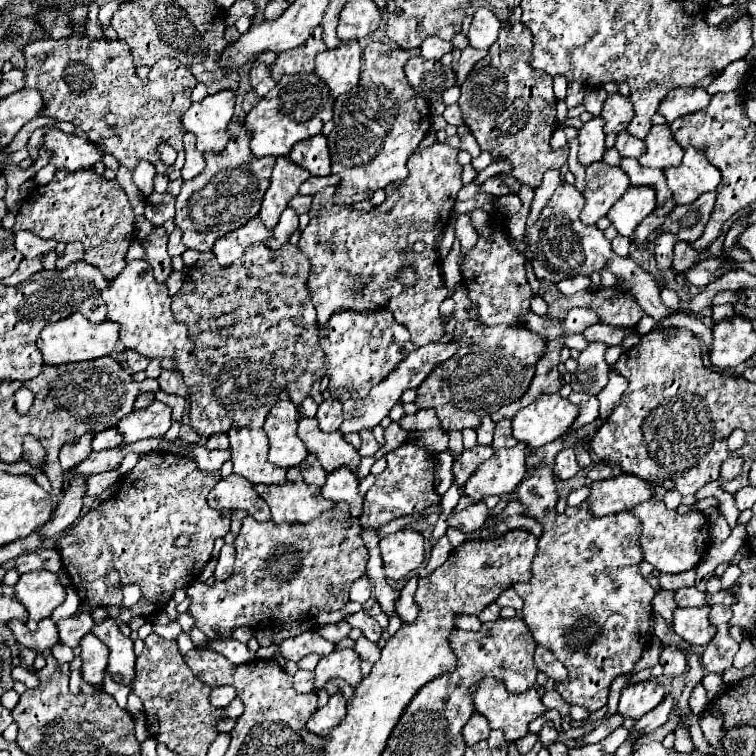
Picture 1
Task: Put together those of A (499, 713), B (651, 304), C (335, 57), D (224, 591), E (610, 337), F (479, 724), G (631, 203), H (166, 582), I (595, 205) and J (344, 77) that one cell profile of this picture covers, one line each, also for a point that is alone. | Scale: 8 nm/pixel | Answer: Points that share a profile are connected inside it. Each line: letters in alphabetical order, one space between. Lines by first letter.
A
B
C J
D
E
F
G
H
I

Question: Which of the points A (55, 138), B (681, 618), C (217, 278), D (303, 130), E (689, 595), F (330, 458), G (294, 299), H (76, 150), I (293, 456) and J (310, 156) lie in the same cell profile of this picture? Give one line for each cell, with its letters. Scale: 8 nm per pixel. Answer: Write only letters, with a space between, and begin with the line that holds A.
A H
B
C G
D
E
F
I
J

